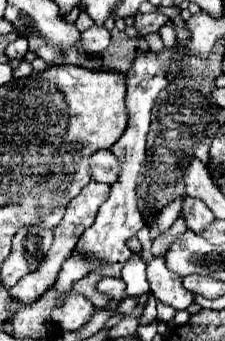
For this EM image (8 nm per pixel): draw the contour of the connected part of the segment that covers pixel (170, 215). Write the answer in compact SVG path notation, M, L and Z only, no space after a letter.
M178 196L178 198L174 198L170 204L164 206L164 210L162 210L160 216L158 216L158 222L150 228L152 240L156 240L158 234L162 234L164 230L168 230L168 228L176 222L176 218L178 218L180 212L182 212L182 204L184 204L184 196Z

